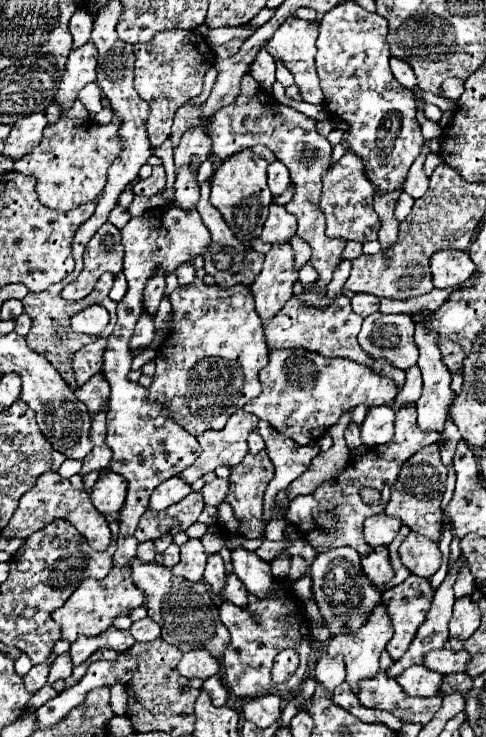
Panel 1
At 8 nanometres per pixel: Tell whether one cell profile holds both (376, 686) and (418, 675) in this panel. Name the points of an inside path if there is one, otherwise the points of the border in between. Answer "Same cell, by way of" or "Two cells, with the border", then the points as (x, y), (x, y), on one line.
Two cells, with the border (395, 678), (395, 681), (399, 683), (400, 688), (405, 693), (408, 693), (410, 696), (438, 696)

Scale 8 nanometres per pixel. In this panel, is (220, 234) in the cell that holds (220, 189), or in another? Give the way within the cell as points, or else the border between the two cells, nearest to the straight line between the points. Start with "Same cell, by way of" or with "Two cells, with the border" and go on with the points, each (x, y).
Two cells, with the border (211, 178), (211, 205), (223, 216), (225, 223), (227, 223), (228, 228), (235, 235), (236, 240), (243, 242), (244, 246), (247, 247)

